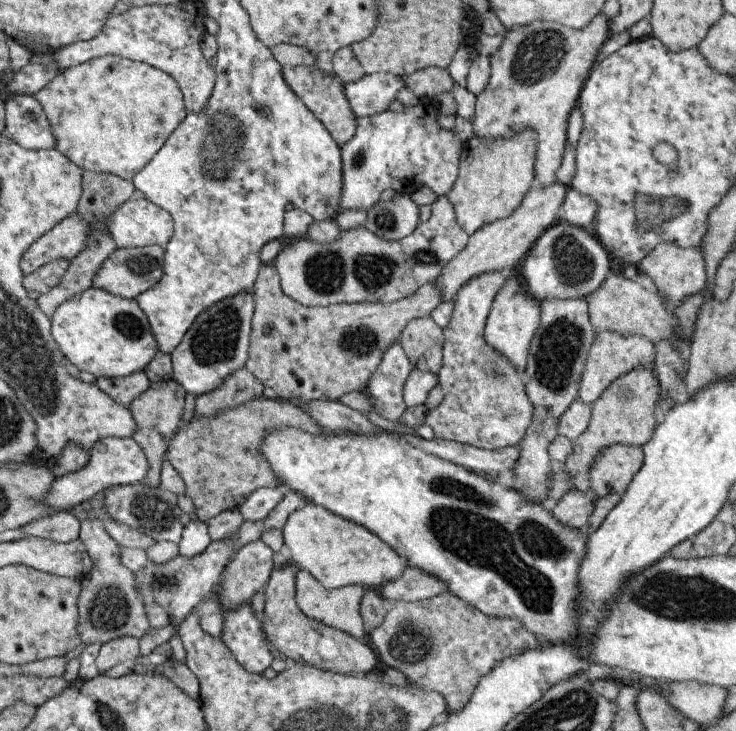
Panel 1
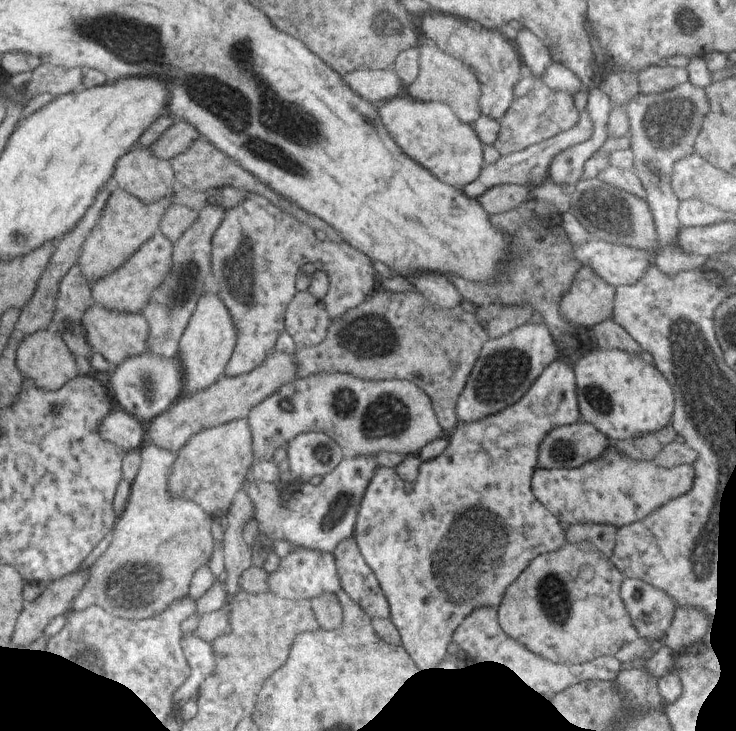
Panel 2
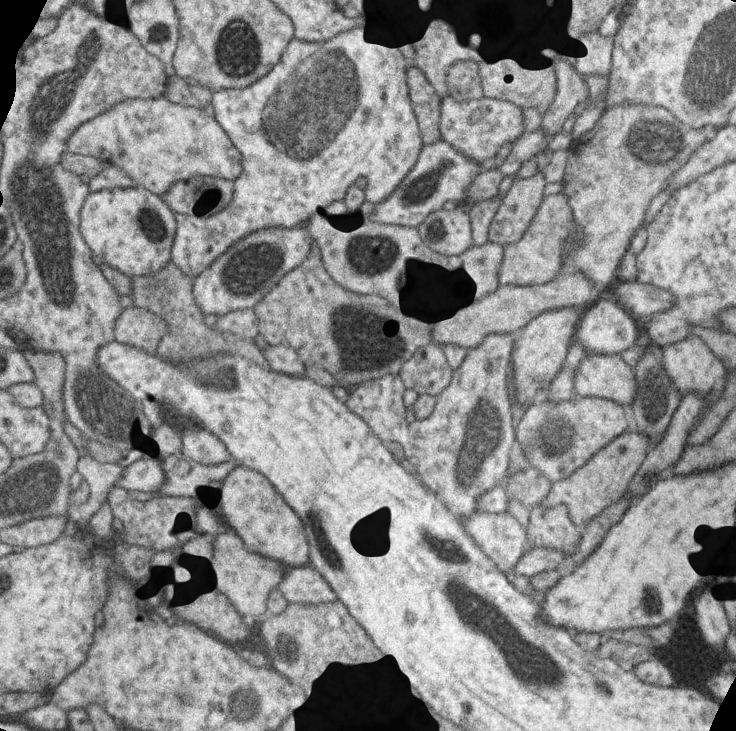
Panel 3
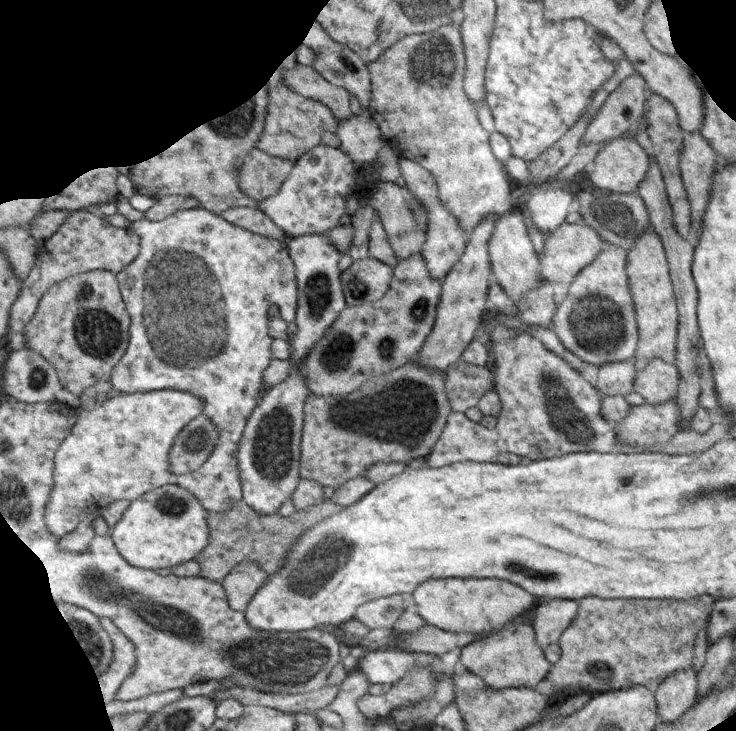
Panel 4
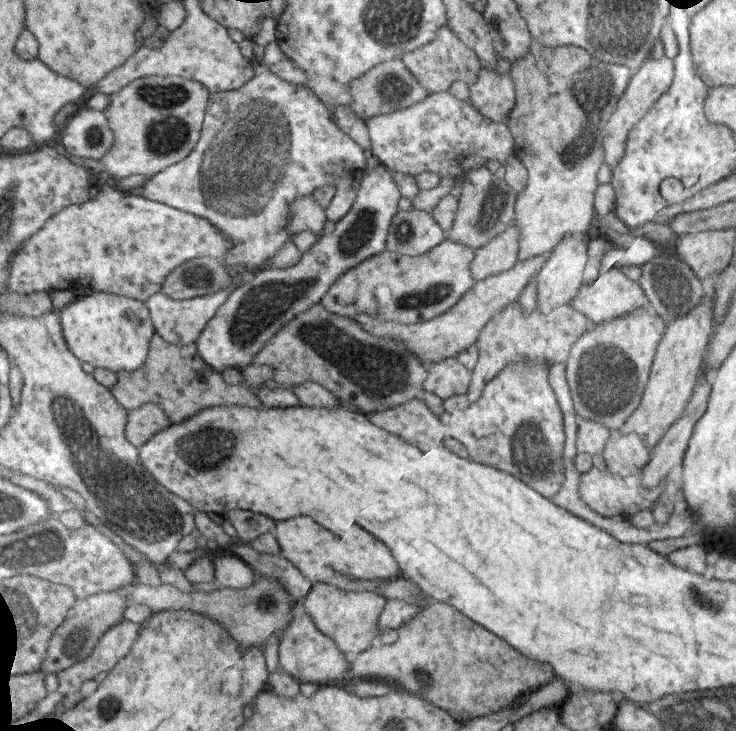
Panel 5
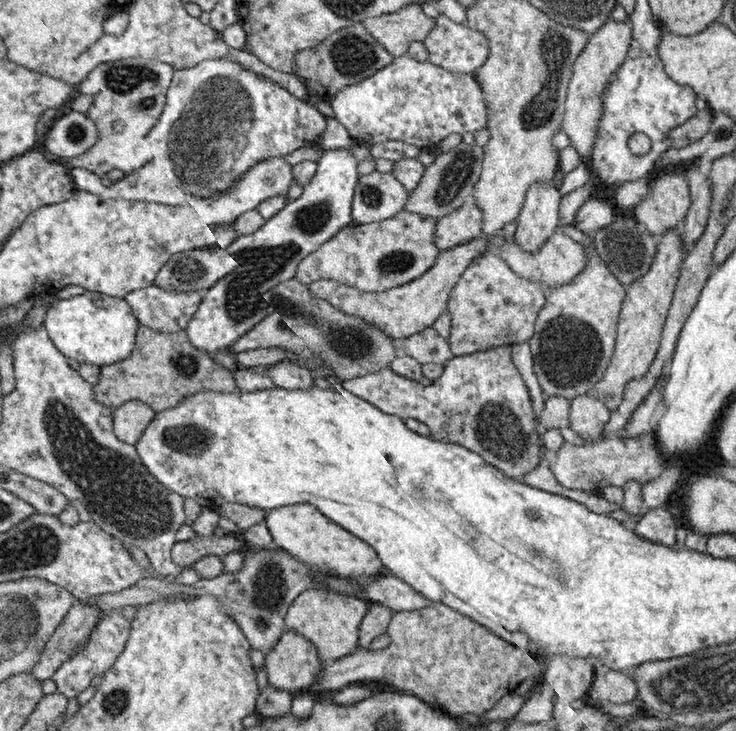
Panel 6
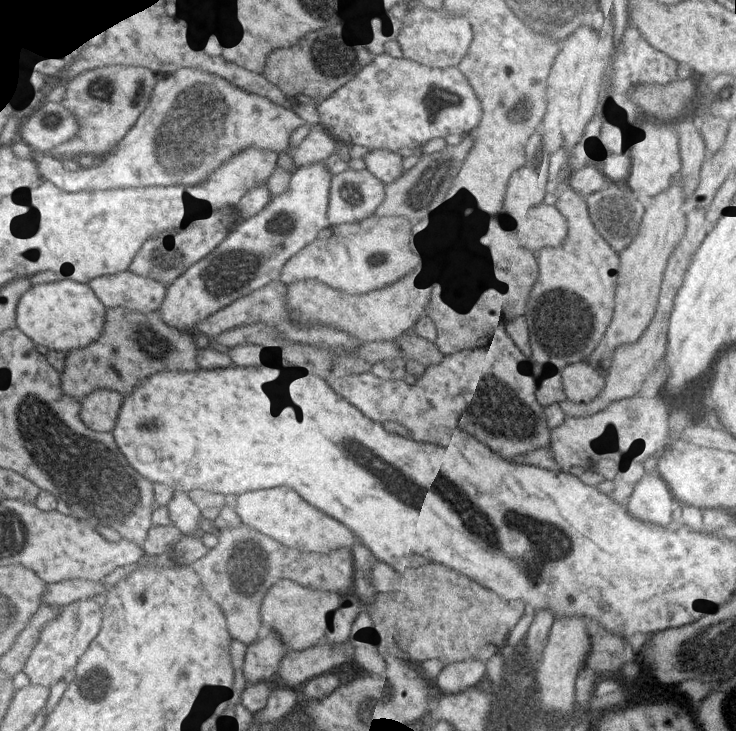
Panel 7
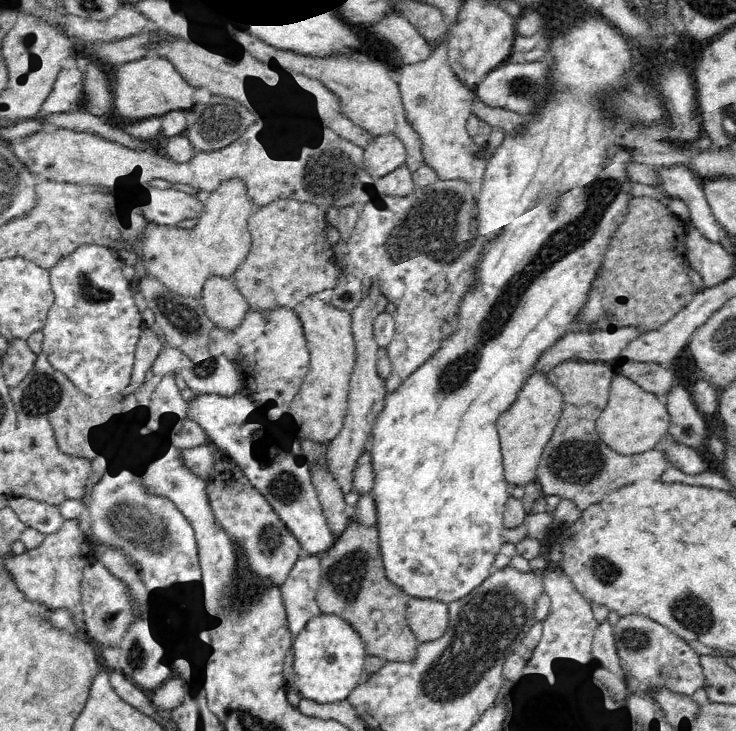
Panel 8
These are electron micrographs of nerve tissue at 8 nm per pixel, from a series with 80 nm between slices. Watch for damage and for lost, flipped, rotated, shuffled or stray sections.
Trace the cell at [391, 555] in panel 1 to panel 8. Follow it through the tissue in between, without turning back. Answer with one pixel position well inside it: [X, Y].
[525, 429]

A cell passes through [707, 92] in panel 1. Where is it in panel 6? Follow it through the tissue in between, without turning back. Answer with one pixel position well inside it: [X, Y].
[640, 98]

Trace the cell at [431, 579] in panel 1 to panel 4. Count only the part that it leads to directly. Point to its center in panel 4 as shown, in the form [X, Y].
[550, 619]

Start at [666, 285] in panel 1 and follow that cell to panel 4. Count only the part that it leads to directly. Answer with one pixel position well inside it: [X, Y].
[620, 168]

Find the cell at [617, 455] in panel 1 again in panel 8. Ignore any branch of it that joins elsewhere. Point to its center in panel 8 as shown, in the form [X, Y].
[386, 154]

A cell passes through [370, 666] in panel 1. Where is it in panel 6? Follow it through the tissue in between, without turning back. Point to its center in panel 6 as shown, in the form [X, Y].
[293, 664]

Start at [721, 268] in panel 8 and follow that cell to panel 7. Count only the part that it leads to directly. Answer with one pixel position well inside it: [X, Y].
[454, 678]

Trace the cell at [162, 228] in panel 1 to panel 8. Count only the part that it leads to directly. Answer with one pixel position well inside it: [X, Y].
[244, 681]

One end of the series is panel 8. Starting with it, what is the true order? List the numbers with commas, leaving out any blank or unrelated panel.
8, 7, 6, 5, 4, 3, 2, 1

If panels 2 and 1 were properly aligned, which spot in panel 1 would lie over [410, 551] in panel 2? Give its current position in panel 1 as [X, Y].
[279, 138]

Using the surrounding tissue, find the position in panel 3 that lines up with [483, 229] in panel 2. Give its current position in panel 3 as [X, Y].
[235, 423]

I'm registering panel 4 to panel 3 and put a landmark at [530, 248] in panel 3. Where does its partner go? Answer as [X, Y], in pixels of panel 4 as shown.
[433, 227]

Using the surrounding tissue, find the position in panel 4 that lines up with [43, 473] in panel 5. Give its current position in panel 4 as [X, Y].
[179, 683]

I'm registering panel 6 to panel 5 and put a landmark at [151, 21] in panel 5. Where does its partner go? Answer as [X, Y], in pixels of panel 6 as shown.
[109, 2]

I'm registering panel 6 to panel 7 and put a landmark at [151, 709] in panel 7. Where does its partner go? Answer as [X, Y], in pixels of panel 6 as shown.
[172, 721]

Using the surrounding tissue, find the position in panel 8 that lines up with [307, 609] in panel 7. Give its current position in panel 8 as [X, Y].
[622, 406]

